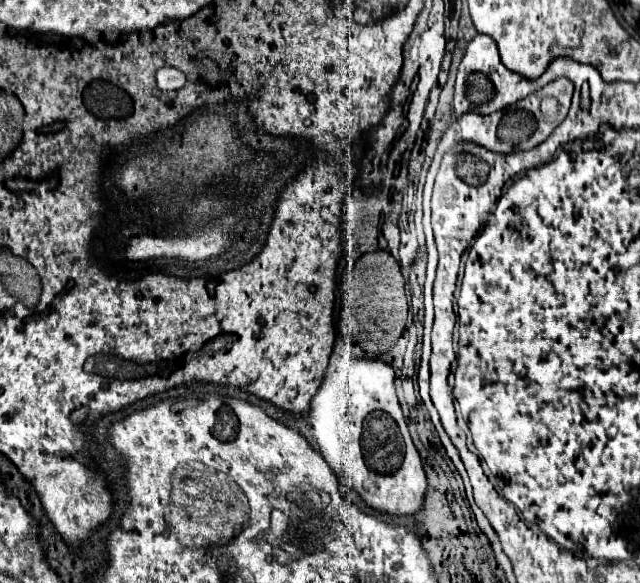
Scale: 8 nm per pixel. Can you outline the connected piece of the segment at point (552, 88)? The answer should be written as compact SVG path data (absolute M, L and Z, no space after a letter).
M555 78L553 82L549 82L547 86L543 86L541 90L529 94L527 98L511 104L509 108L503 108L503 110L497 110L489 116L483 116L483 114L477 114L477 112L467 112L463 114L461 118L457 118L443 134L439 146L437 146L437 152L433 156L433 164L427 172L427 182L425 182L425 192L423 192L423 228L425 228L425 234L427 234L427 254L429 254L429 262L427 262L427 280L429 284L433 284L435 280L435 268L438 264L438 251L435 248L435 240L433 240L433 232L431 232L431 208L429 208L429 200L431 200L431 190L433 190L433 180L435 180L435 174L437 174L437 168L439 168L439 162L441 162L441 156L447 148L455 146L457 142L475 142L475 144L481 144L493 152L499 152L499 154L509 154L509 152L515 152L517 146L519 150L529 150L529 148L535 148L537 144L545 142L545 138L563 122L563 118L567 116L567 110L569 110L569 104L571 104L571 94L573 94L573 82L569 78Z

